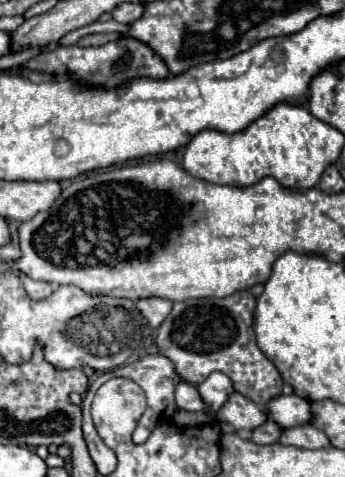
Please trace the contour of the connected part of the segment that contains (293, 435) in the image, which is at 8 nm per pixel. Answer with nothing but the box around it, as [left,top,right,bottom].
[279,425,329,449]

